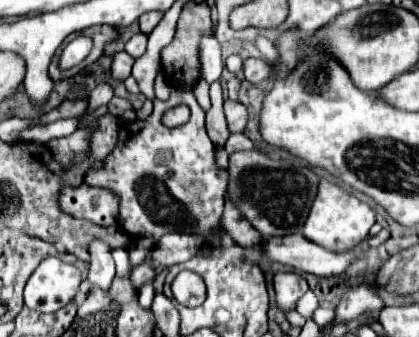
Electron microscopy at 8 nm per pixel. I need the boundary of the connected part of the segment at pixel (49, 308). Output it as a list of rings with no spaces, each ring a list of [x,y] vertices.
[[[45,258],[25,286],[25,306],[37,312],[57,312],[75,298],[81,272],[59,258]]]

